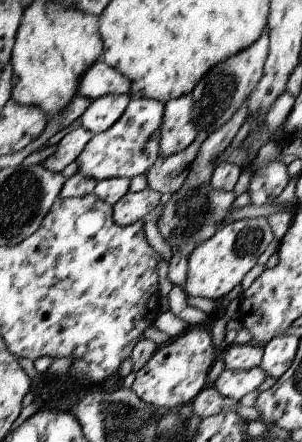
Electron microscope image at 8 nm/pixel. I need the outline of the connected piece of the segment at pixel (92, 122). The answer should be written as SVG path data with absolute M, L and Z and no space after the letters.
M108 95L92 100L92 104L81 116L82 127L93 135L110 130L122 118L132 97Z

